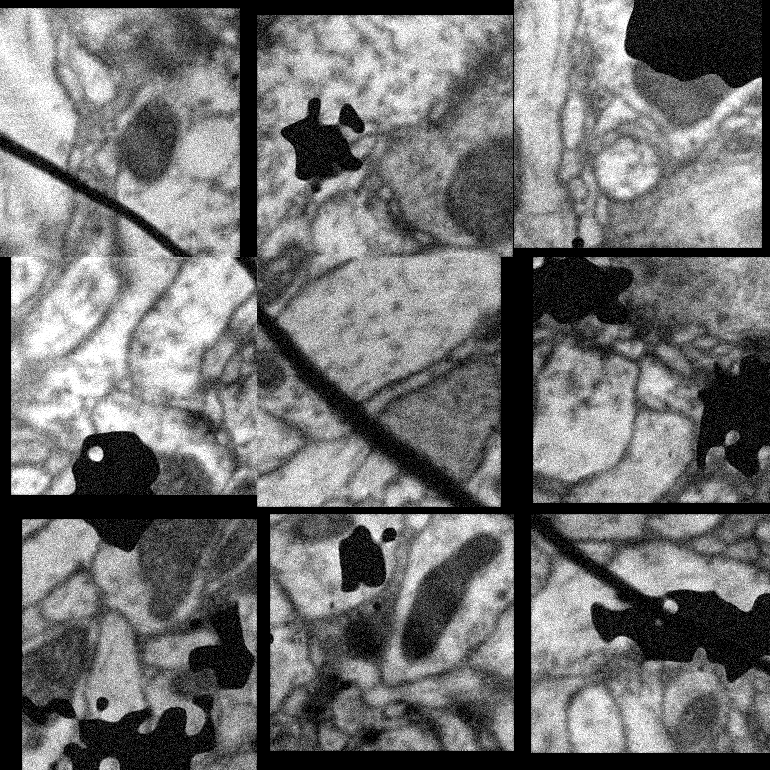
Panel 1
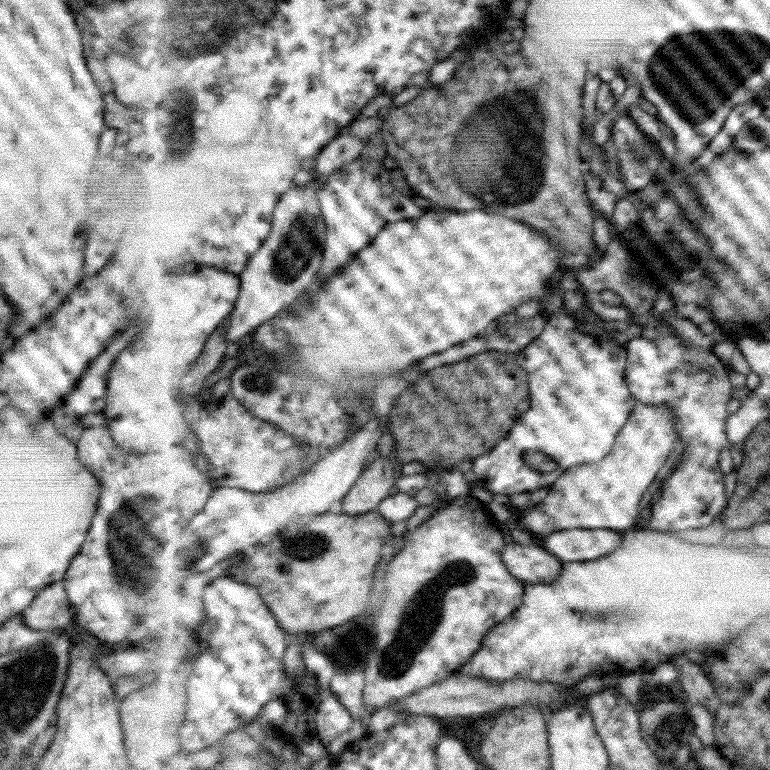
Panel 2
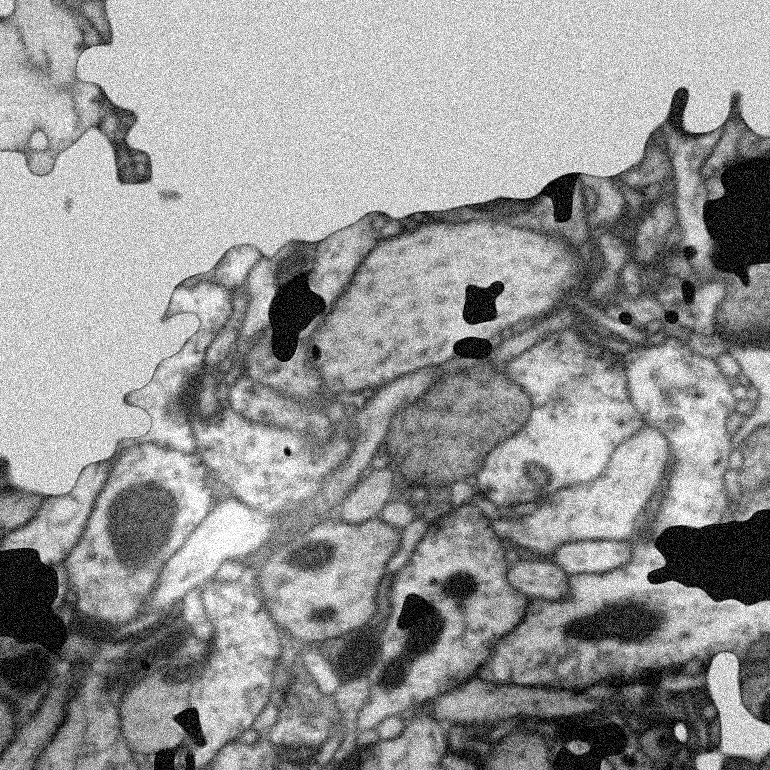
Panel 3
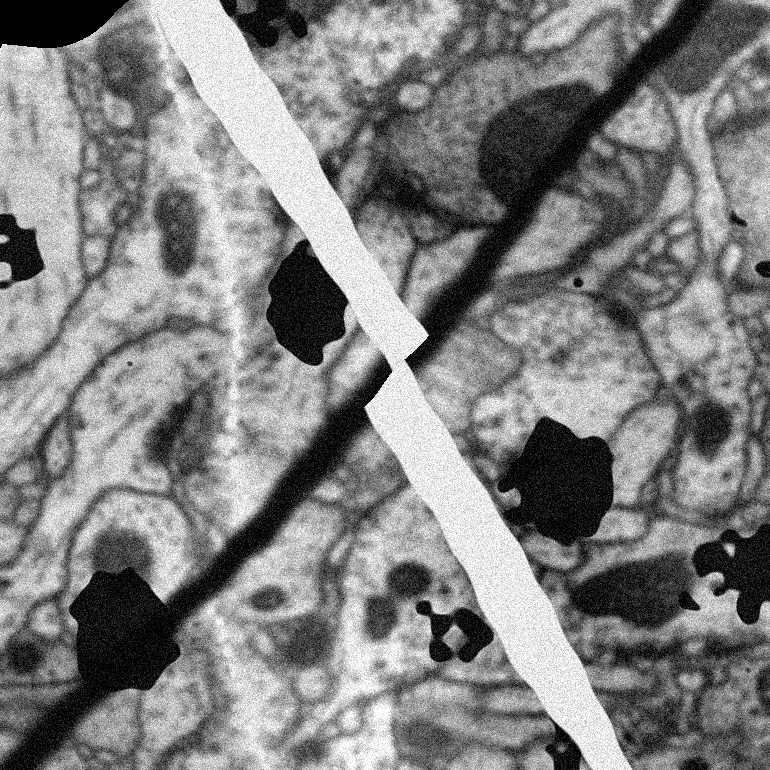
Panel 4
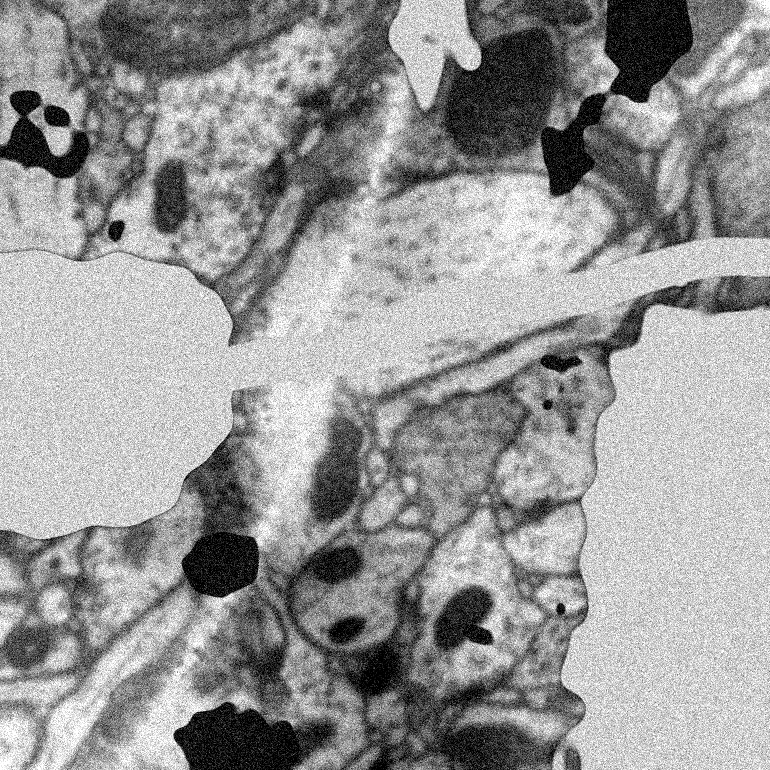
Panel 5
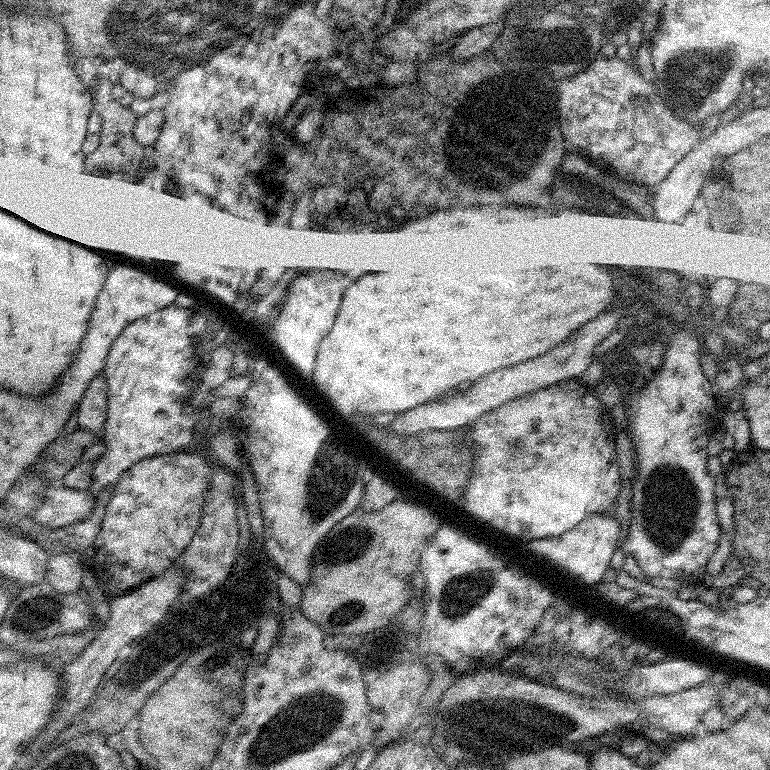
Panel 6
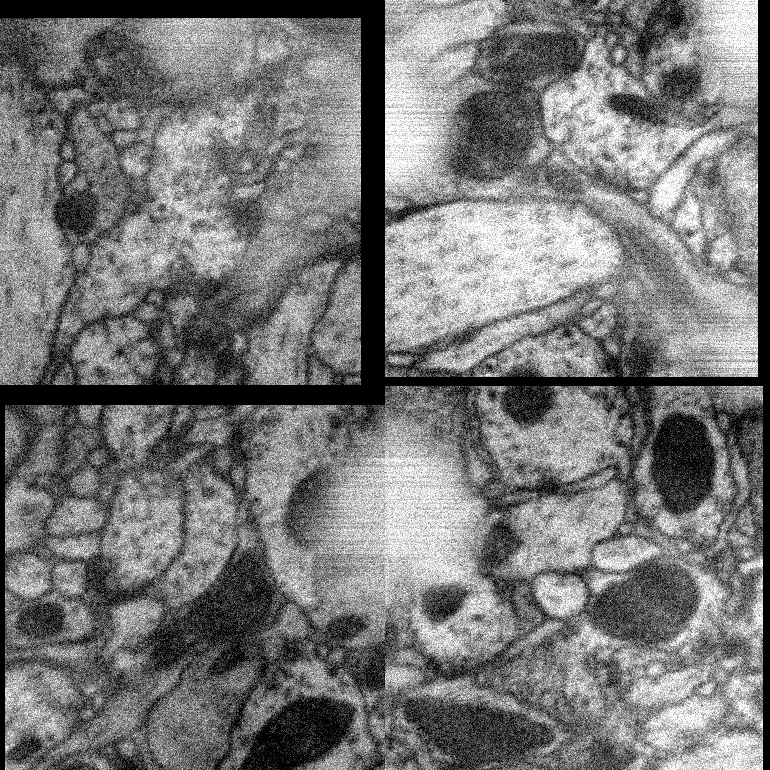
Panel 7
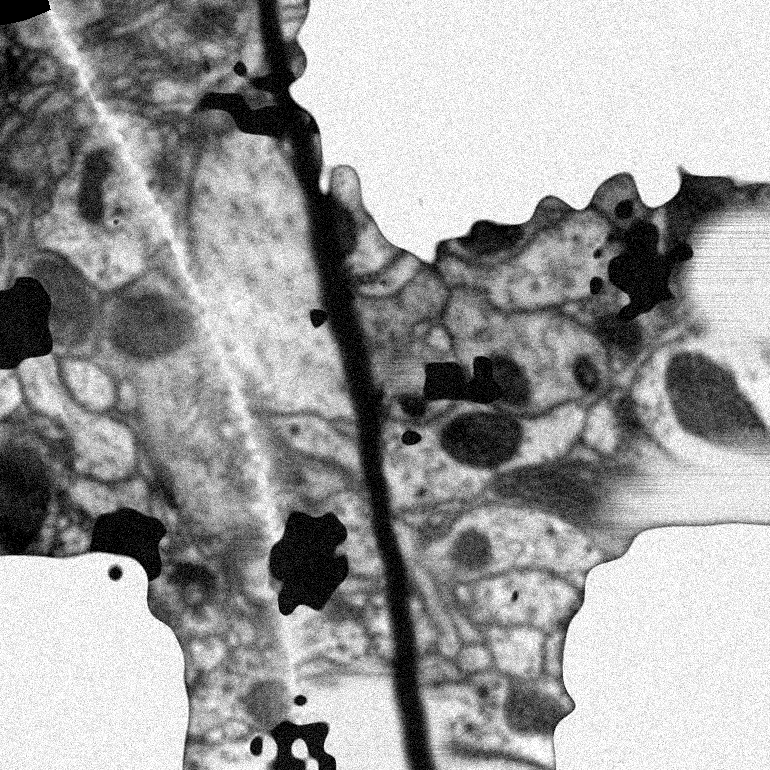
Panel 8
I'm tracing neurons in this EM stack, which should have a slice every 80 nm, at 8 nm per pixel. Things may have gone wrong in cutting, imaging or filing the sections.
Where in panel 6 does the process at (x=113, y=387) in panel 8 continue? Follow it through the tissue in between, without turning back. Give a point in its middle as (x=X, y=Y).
(x=473, y=42)

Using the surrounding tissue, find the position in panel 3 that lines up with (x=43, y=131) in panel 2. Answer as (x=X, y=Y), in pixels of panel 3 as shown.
(x=43, y=119)

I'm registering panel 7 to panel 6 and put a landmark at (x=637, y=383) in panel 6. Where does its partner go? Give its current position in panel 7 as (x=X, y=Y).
(x=638, y=337)

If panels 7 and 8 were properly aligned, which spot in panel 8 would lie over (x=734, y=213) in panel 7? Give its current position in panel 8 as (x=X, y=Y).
(x=173, y=42)

